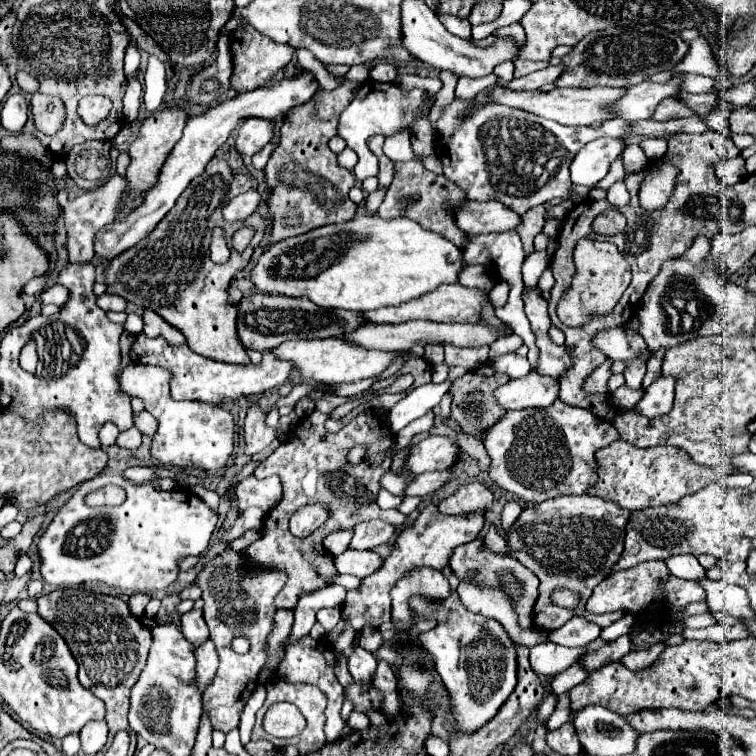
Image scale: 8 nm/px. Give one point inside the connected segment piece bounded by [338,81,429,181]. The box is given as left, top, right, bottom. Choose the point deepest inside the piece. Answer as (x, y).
(386, 108)

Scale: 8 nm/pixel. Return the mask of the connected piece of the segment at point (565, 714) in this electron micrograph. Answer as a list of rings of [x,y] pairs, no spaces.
[[[565,693],[565,695],[559,697],[557,707],[555,707],[555,713],[553,713],[551,719],[547,721],[545,729],[547,729],[547,731],[555,731],[555,729],[559,729],[563,723],[569,721],[569,711],[571,711],[571,707],[569,707],[569,697],[567,697],[567,693]]]

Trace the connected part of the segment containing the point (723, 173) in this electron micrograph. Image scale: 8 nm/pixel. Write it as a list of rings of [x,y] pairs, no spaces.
[[[739,155],[736,158],[719,161],[715,165],[715,174],[722,185],[734,185],[747,177],[745,159]]]

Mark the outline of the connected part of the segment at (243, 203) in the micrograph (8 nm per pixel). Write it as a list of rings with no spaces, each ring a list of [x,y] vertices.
[[[247,191],[243,195],[237,195],[235,199],[231,199],[225,207],[223,207],[223,219],[227,223],[233,223],[233,221],[239,221],[243,223],[259,205],[261,201],[261,195],[257,191]]]

